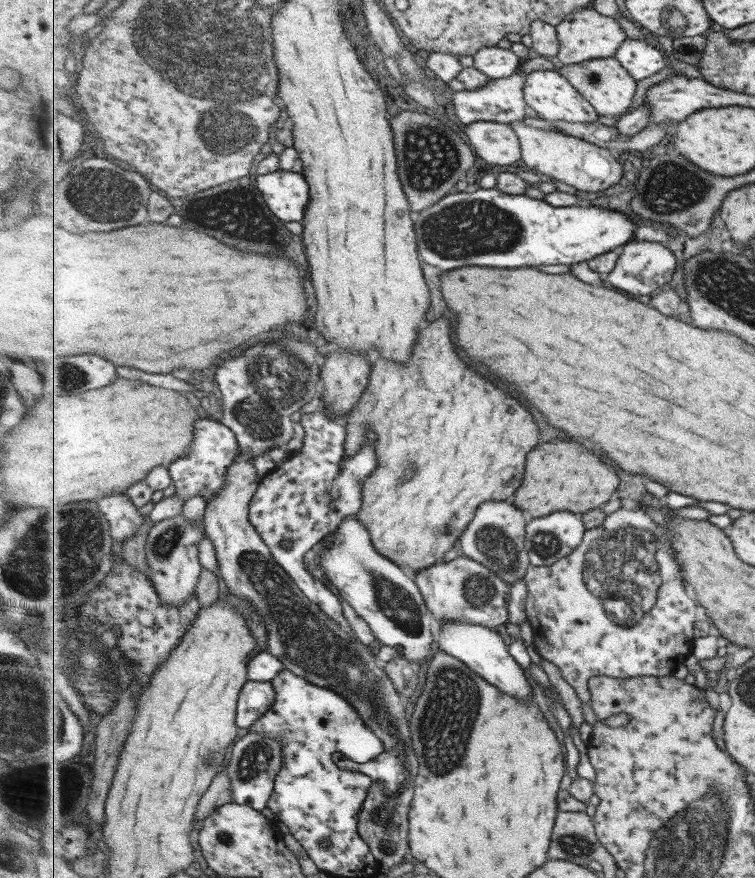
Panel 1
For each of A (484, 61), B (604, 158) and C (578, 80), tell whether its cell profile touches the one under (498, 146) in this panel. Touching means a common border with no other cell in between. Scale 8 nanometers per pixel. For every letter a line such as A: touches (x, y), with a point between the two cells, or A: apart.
A: apart
B: touches (518, 138)
C: apart

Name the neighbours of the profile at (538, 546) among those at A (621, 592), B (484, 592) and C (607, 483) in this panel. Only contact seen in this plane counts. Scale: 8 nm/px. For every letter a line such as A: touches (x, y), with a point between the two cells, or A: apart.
A: touches (565, 556)
B: apart
C: touches (556, 511)

